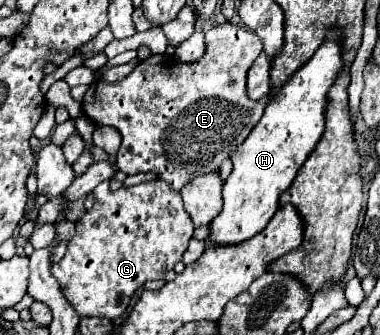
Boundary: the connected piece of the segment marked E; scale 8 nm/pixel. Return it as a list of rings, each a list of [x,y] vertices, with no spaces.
[[[230,22],[212,26],[206,32],[206,52],[192,64],[178,62],[170,54],[152,54],[142,60],[126,78],[118,82],[94,80],[82,100],[82,112],[98,126],[112,126],[122,134],[122,150],[118,152],[118,168],[124,174],[156,172],[164,178],[172,190],[180,190],[188,178],[218,170],[220,164],[230,158],[230,152],[244,142],[252,126],[262,118],[266,100],[250,100],[244,82],[252,62],[262,52],[260,38],[246,28]]]

